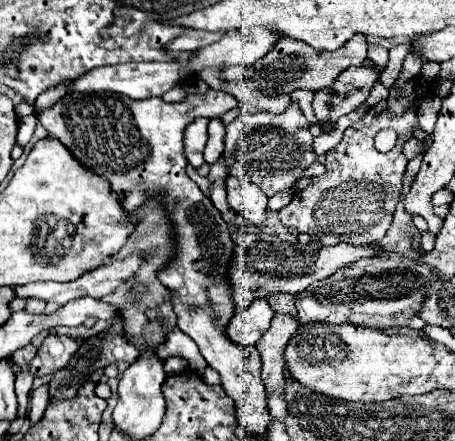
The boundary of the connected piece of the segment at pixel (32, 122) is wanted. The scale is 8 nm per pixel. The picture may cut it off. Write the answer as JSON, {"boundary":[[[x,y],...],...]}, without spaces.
{"boundary":[[[30,114],[20,118],[16,143],[25,147],[33,136],[37,122],[38,117],[35,114]]]}

